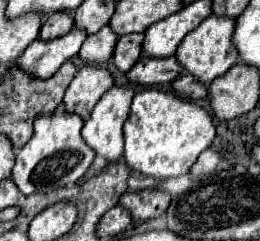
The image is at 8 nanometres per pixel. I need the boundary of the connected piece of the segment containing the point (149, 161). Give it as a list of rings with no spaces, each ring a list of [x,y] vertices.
[[[145,89],[133,97],[123,133],[127,167],[143,175],[167,179],[189,173],[197,157],[213,143],[215,127],[211,123],[211,115],[199,105],[175,93]]]

